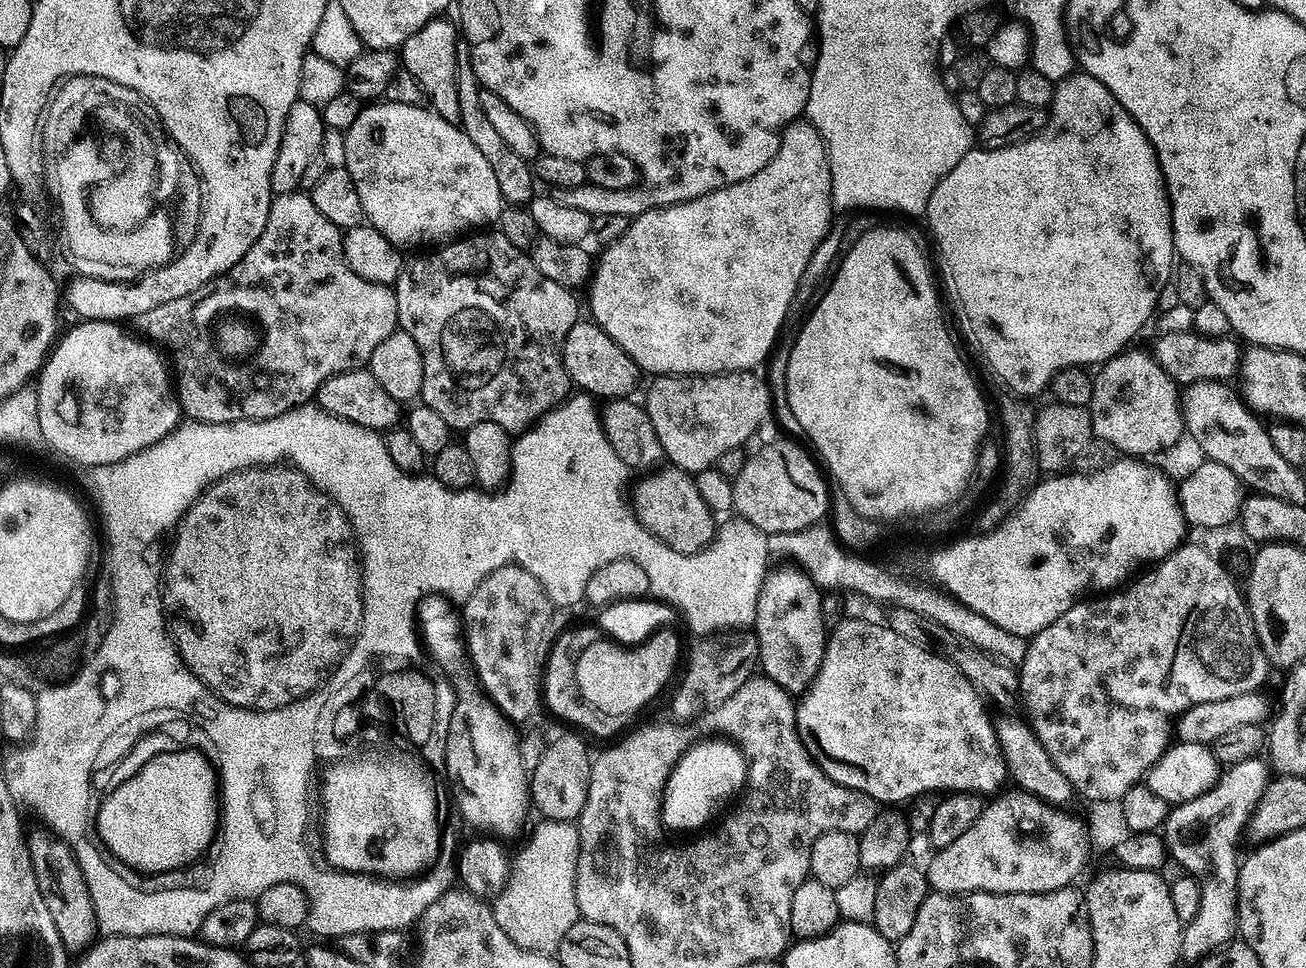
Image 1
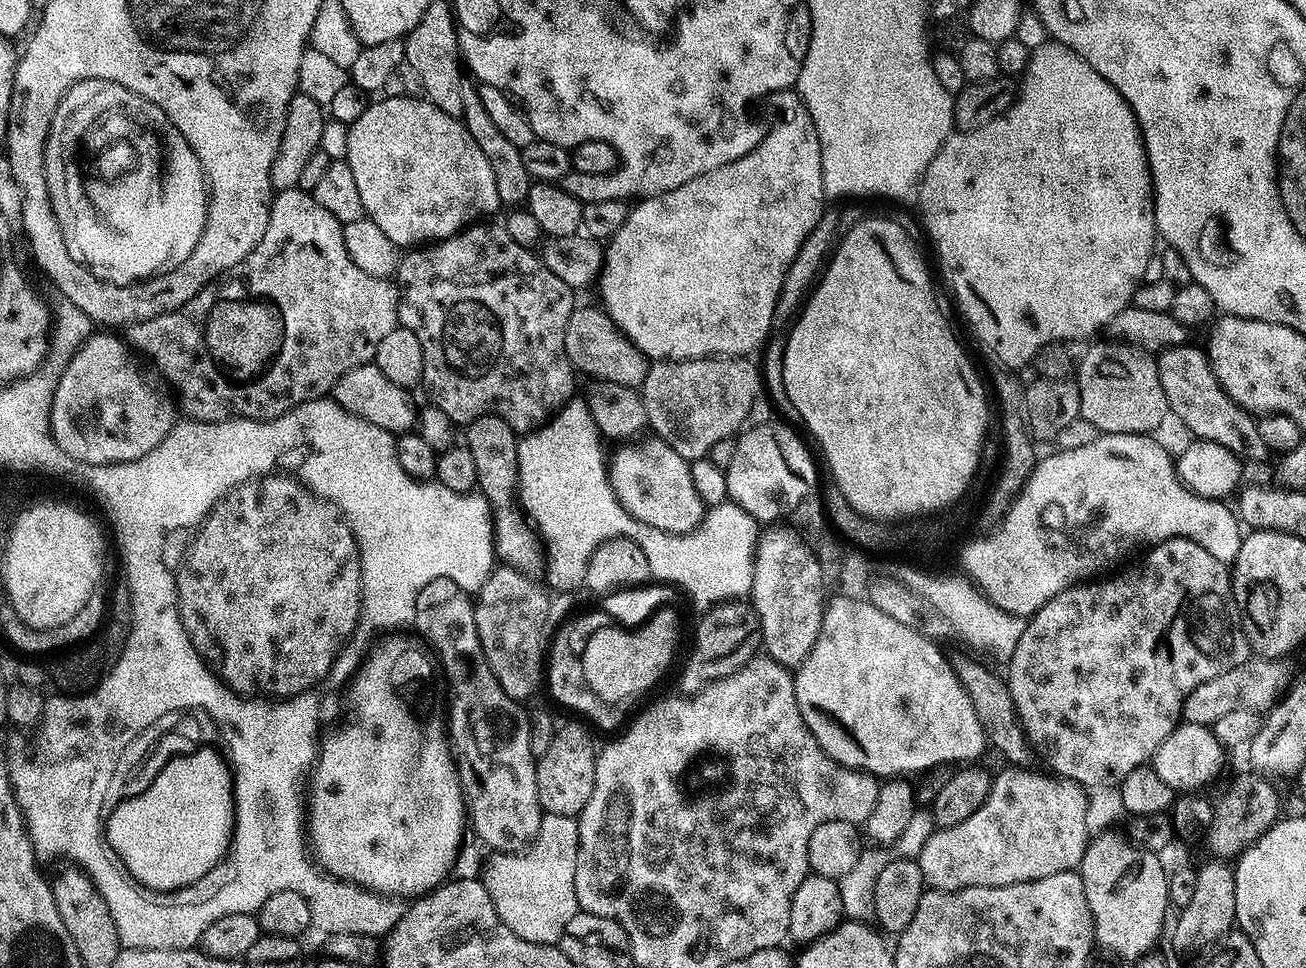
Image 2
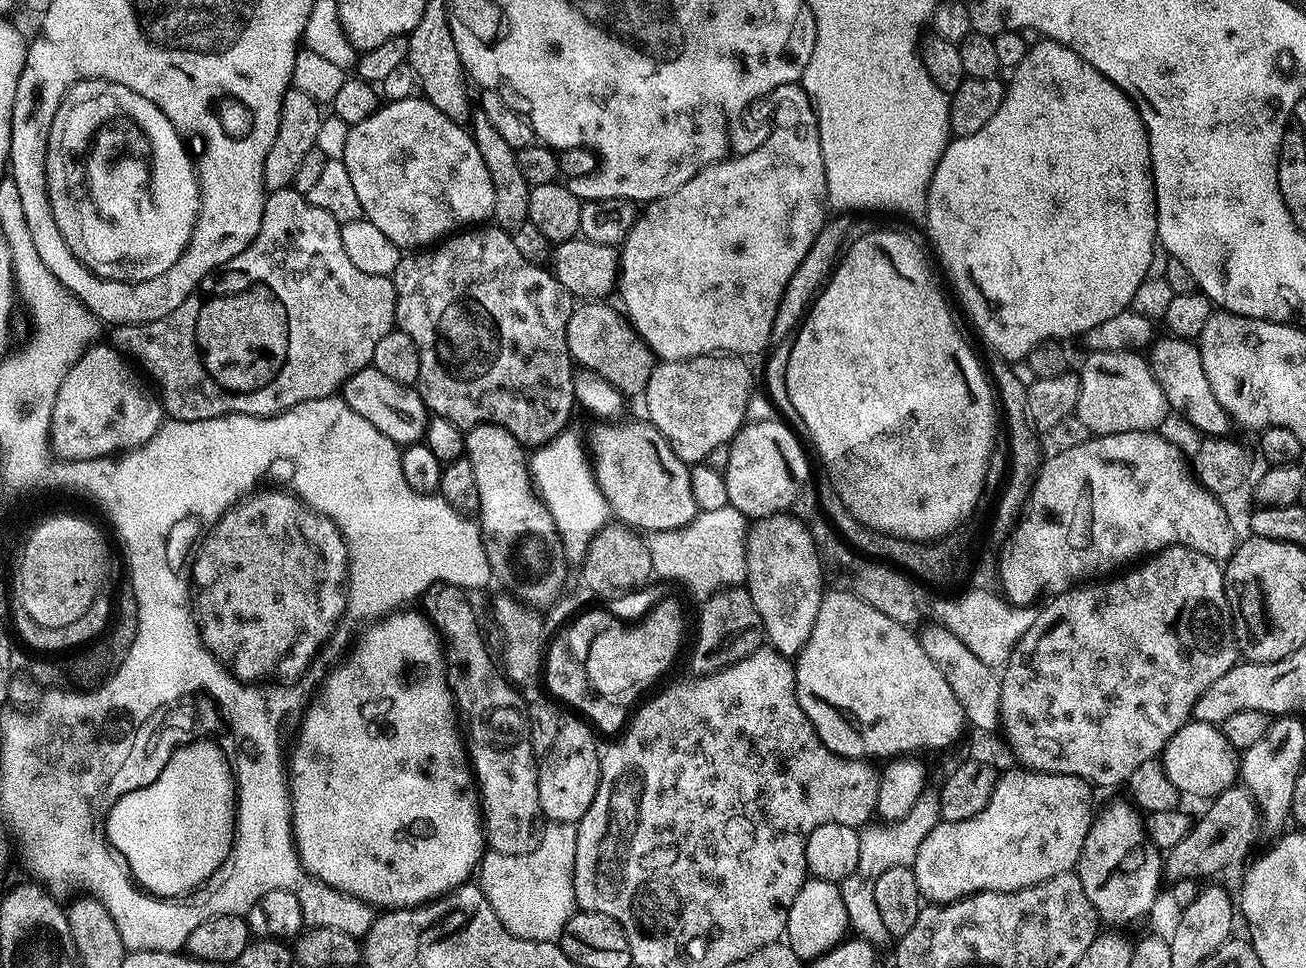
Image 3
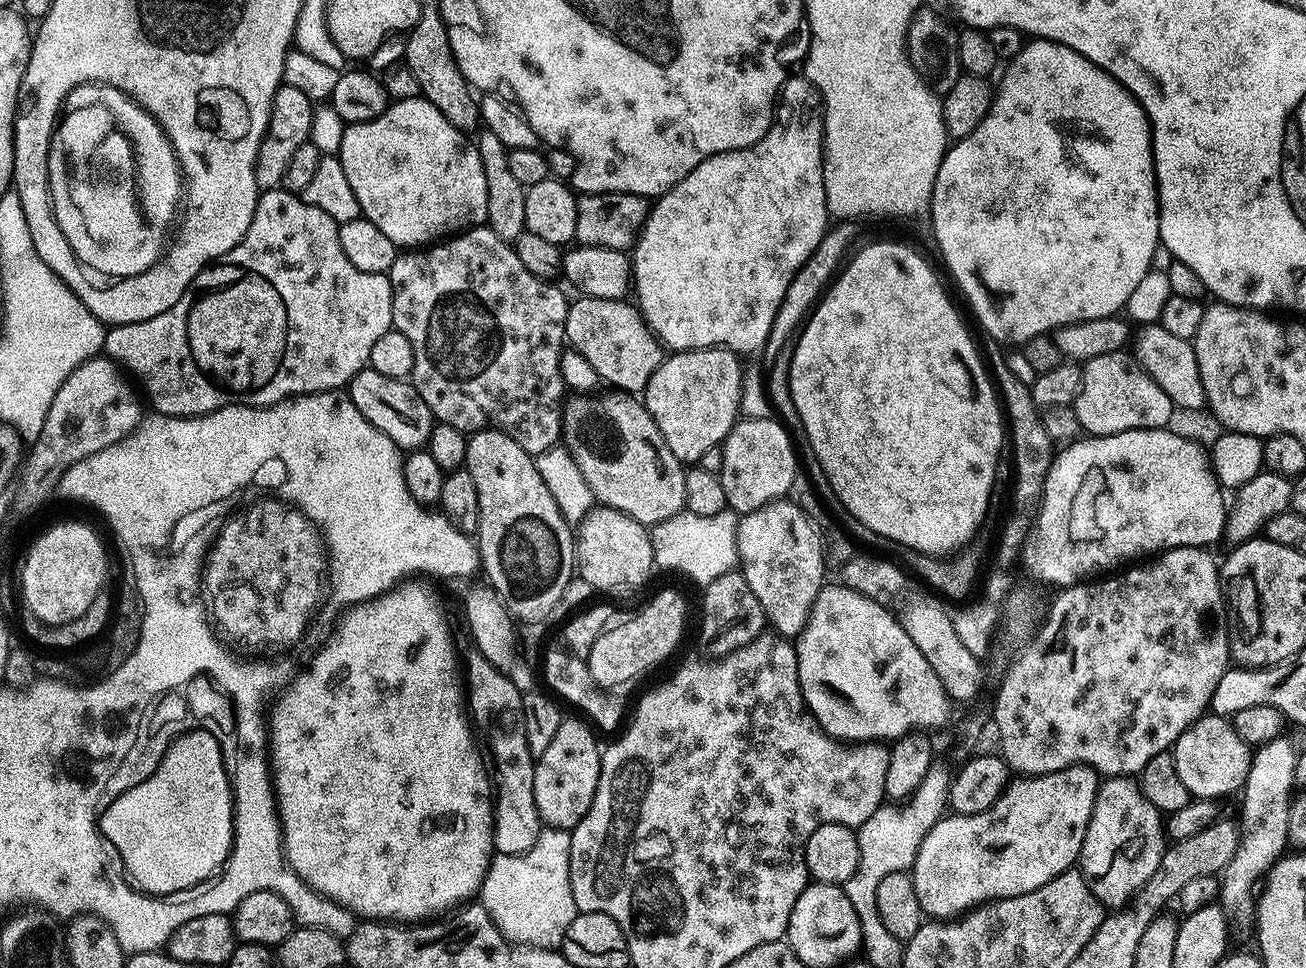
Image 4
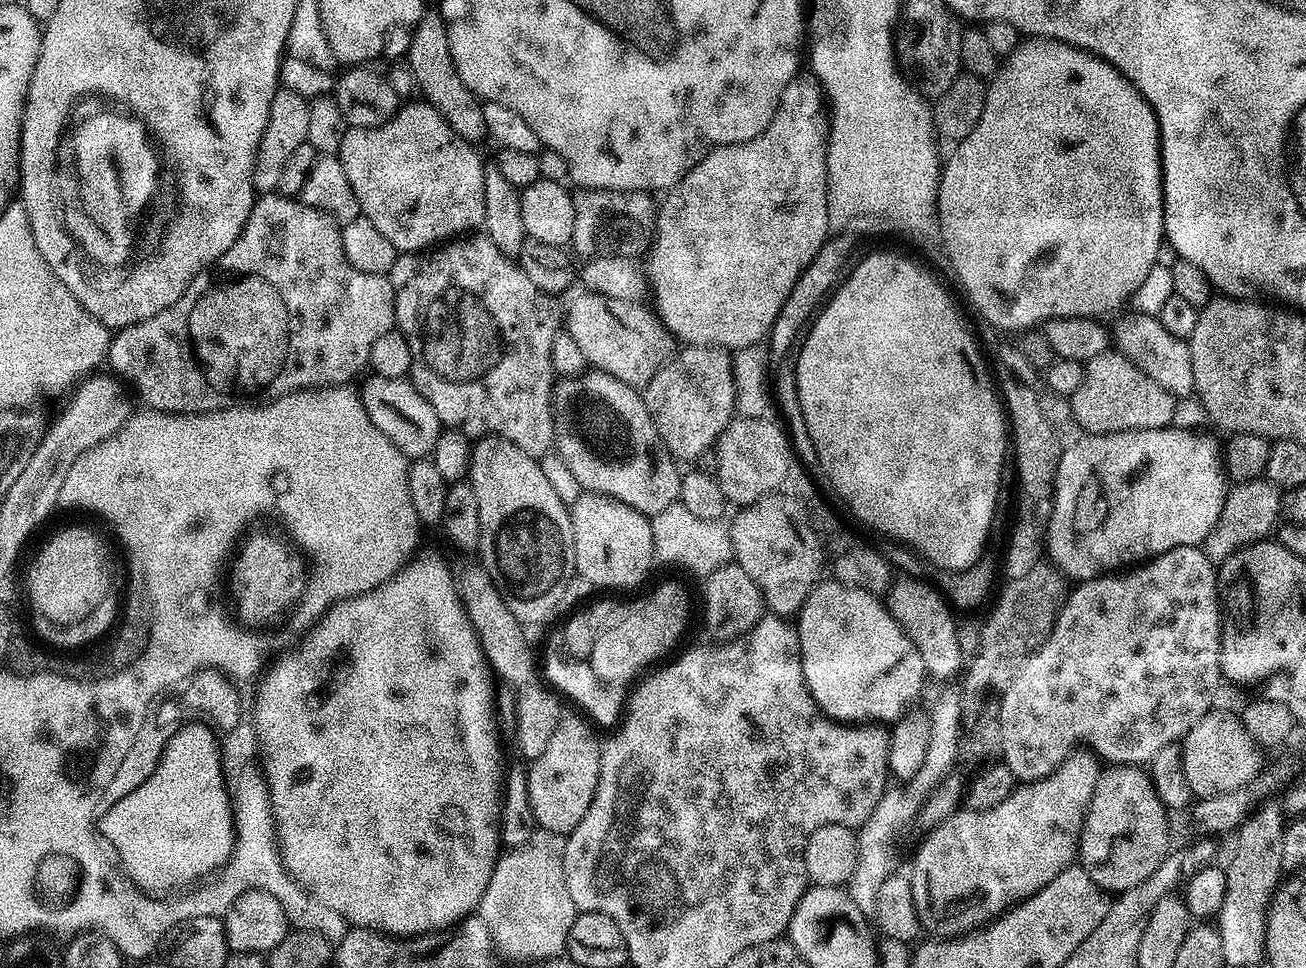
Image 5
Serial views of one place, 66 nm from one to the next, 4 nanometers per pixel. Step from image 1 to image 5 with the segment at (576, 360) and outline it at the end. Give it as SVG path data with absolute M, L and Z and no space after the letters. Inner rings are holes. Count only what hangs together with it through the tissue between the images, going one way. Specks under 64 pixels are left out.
M587 290L581 291L581 296L576 296L572 300L572 305L566 308L566 332L574 338L578 344L578 349L585 356L587 363L595 371L605 372L618 382L626 382L637 390L642 390L654 378L661 366L667 364L673 355L674 337L653 312L651 307L643 308L643 303L634 300L619 300L618 298L606 298L597 292Z

